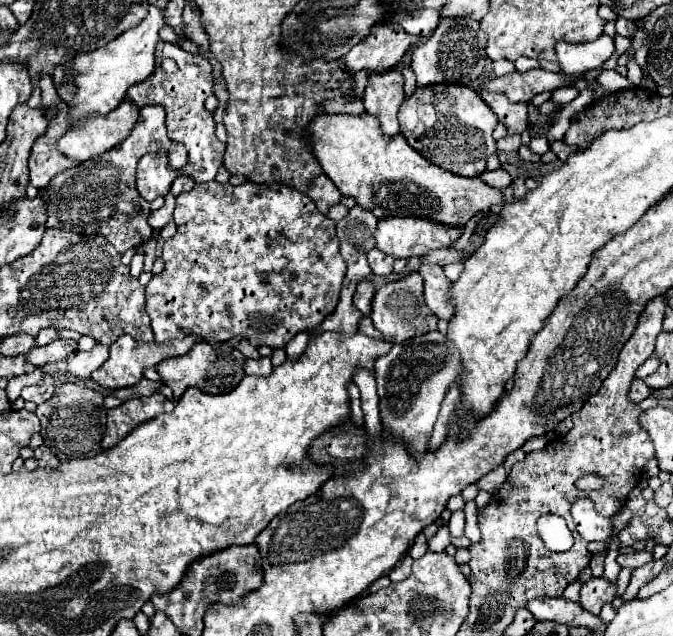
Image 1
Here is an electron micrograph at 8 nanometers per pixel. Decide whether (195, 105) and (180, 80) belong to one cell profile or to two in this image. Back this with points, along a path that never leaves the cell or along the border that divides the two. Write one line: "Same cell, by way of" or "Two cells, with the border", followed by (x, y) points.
Same cell, by way of (186, 92)

